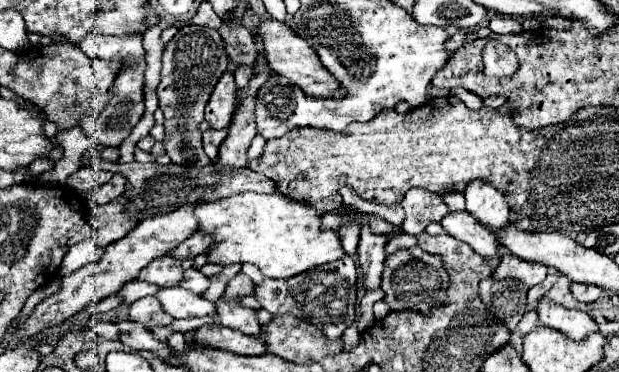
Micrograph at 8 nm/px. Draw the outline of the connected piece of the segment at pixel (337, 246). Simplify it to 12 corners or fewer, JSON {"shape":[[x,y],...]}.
{"shape":[[281,193],[197,205],[209,261],[289,279],[345,257]]}

